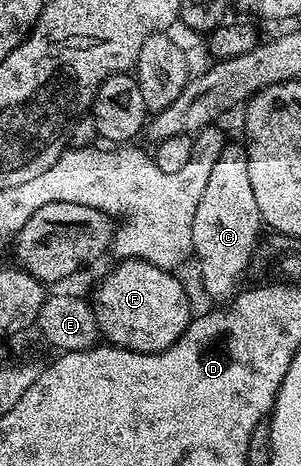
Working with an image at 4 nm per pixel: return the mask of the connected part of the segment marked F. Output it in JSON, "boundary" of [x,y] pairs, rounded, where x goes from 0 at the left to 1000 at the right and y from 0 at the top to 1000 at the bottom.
{"boundary":[[[409,558],[379,564],[379,569],[379,575],[326,605],[322,620],[309,627],[309,639],[302,637],[306,665],[332,704],[332,719],[346,727],[362,727],[352,732],[379,747],[419,747],[439,755],[538,755],[542,751],[555,751],[615,715],[615,702],[628,697],[635,685],[635,672],[628,672],[628,635],[615,629],[615,618],[601,612],[598,597],[588,594],[588,588],[565,582],[565,577],[502,571],[472,558]]]}

